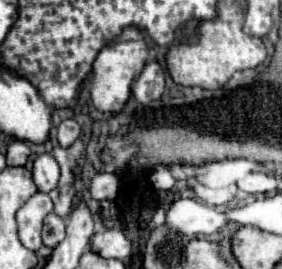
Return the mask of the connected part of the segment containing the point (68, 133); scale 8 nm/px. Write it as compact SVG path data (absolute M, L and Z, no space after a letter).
M65 119L57 127L57 141L61 147L69 147L79 139L79 125L75 119Z

